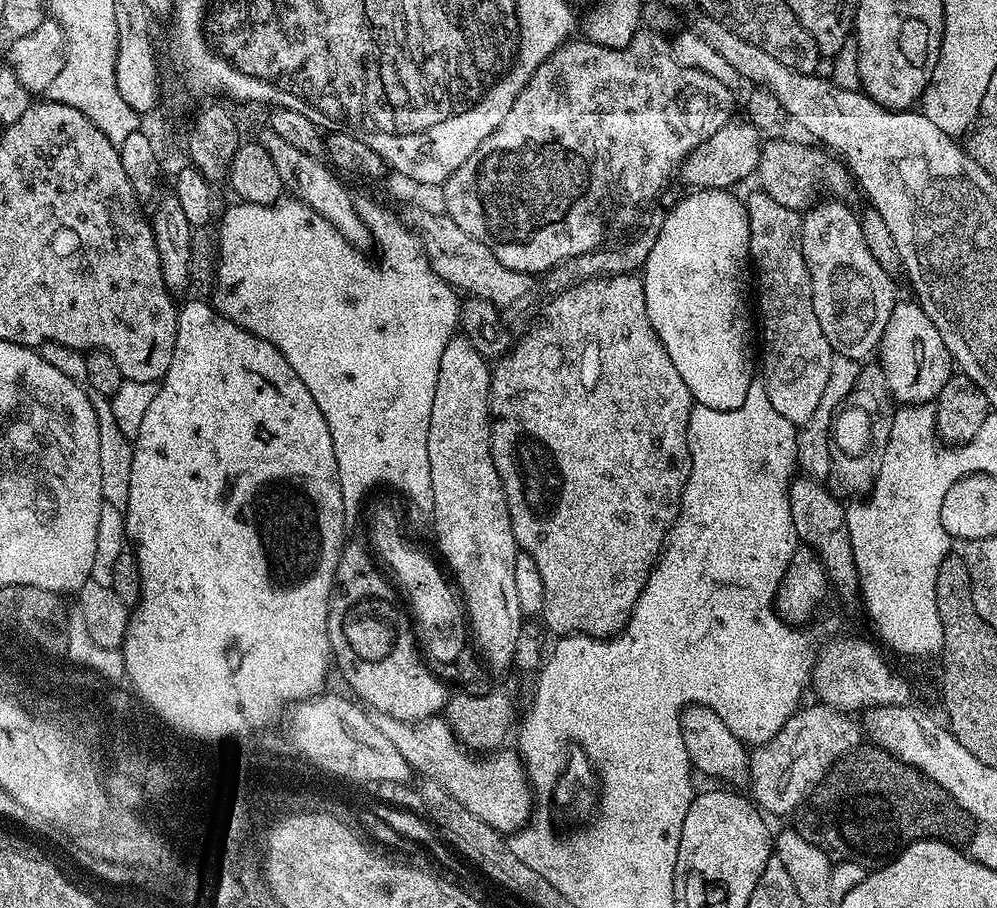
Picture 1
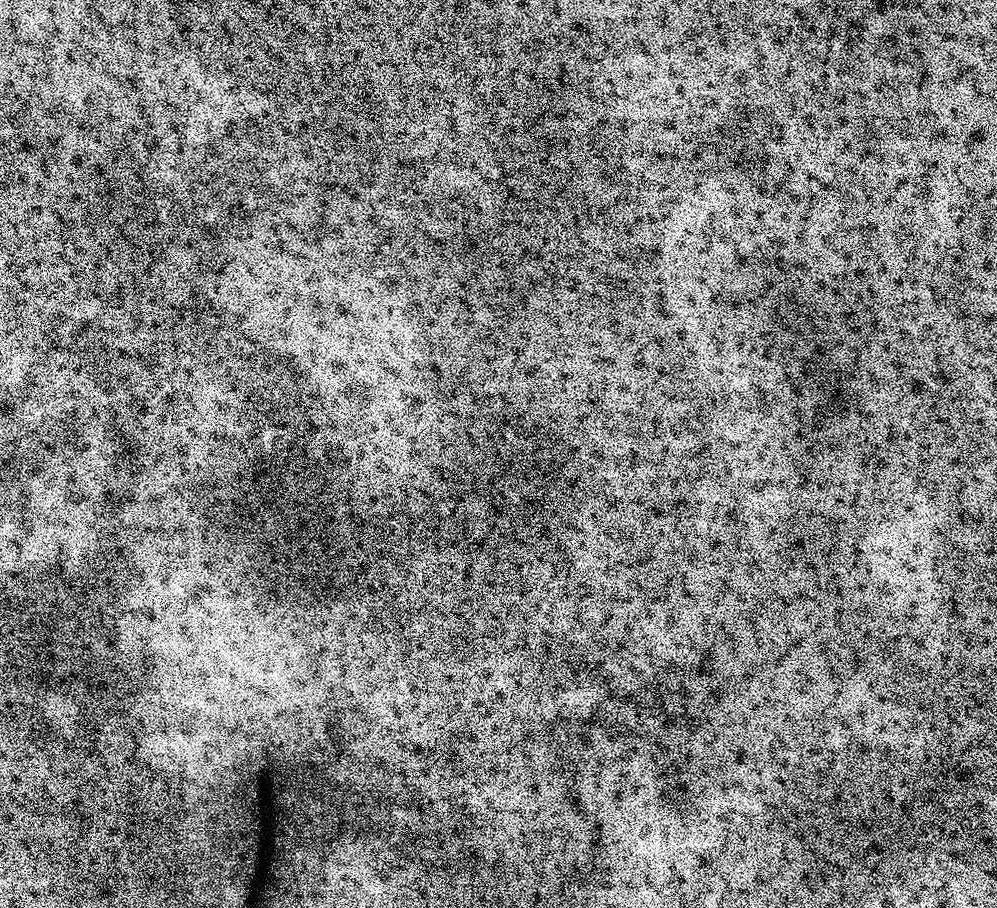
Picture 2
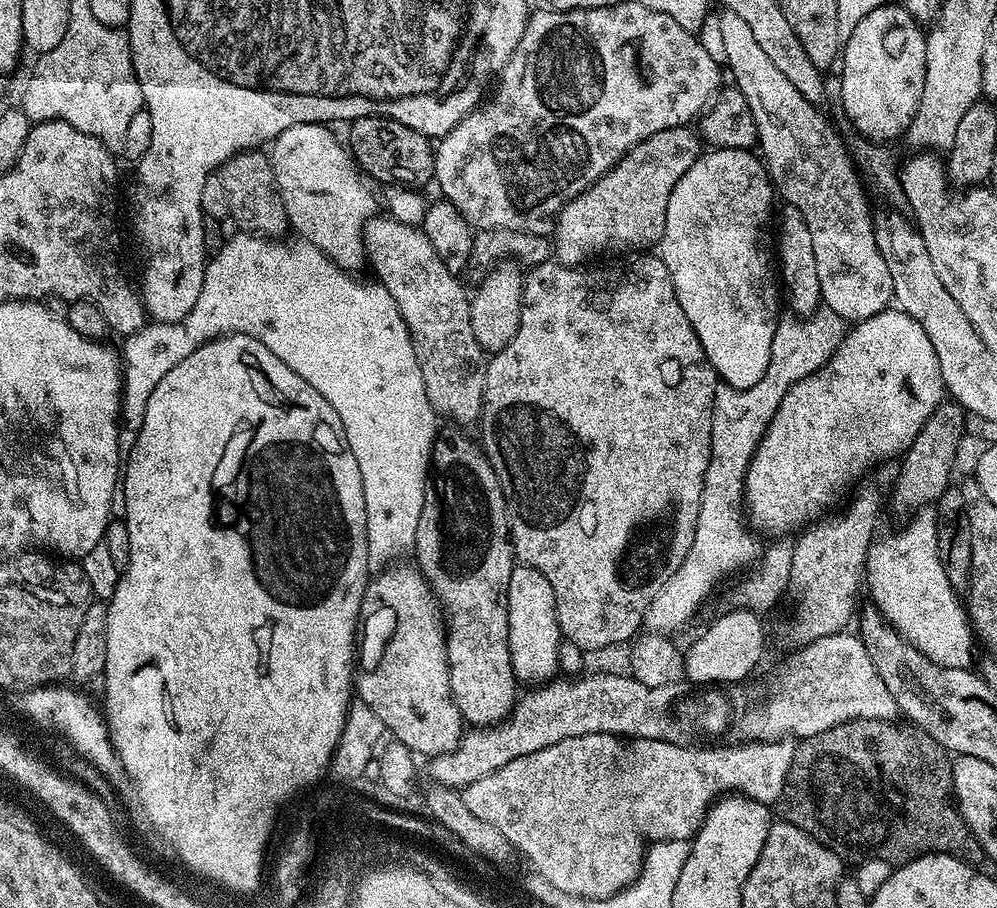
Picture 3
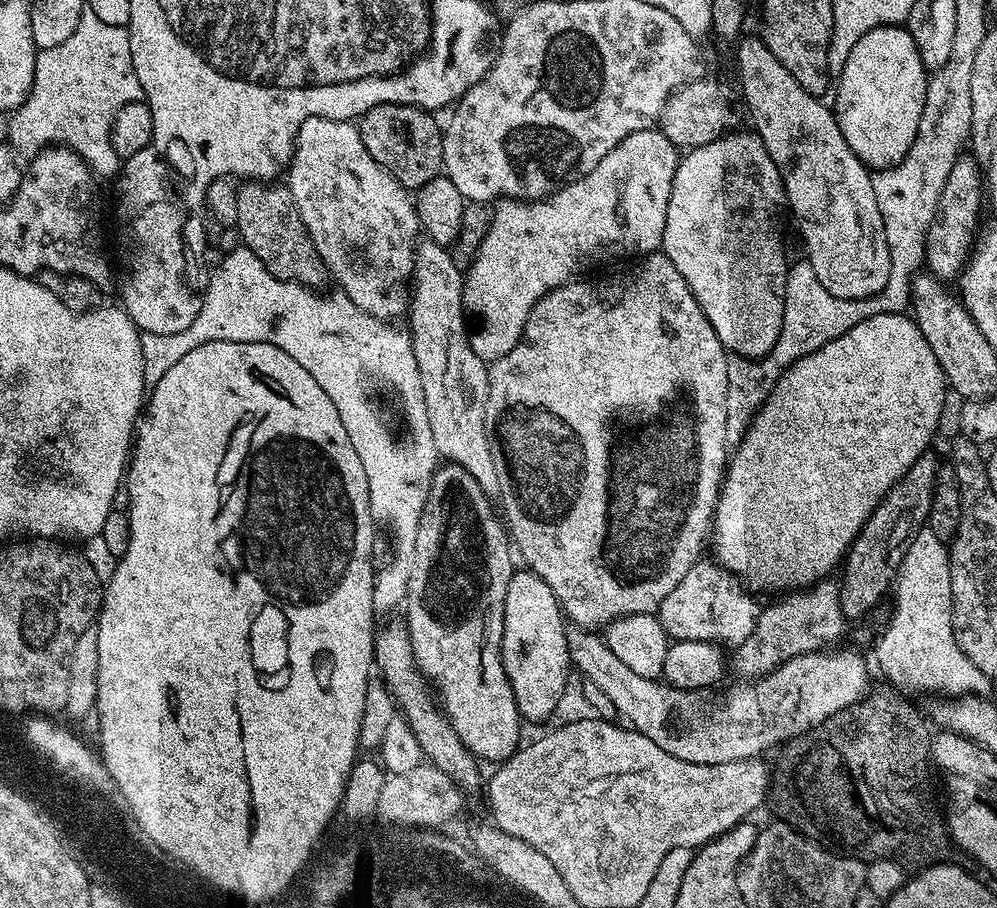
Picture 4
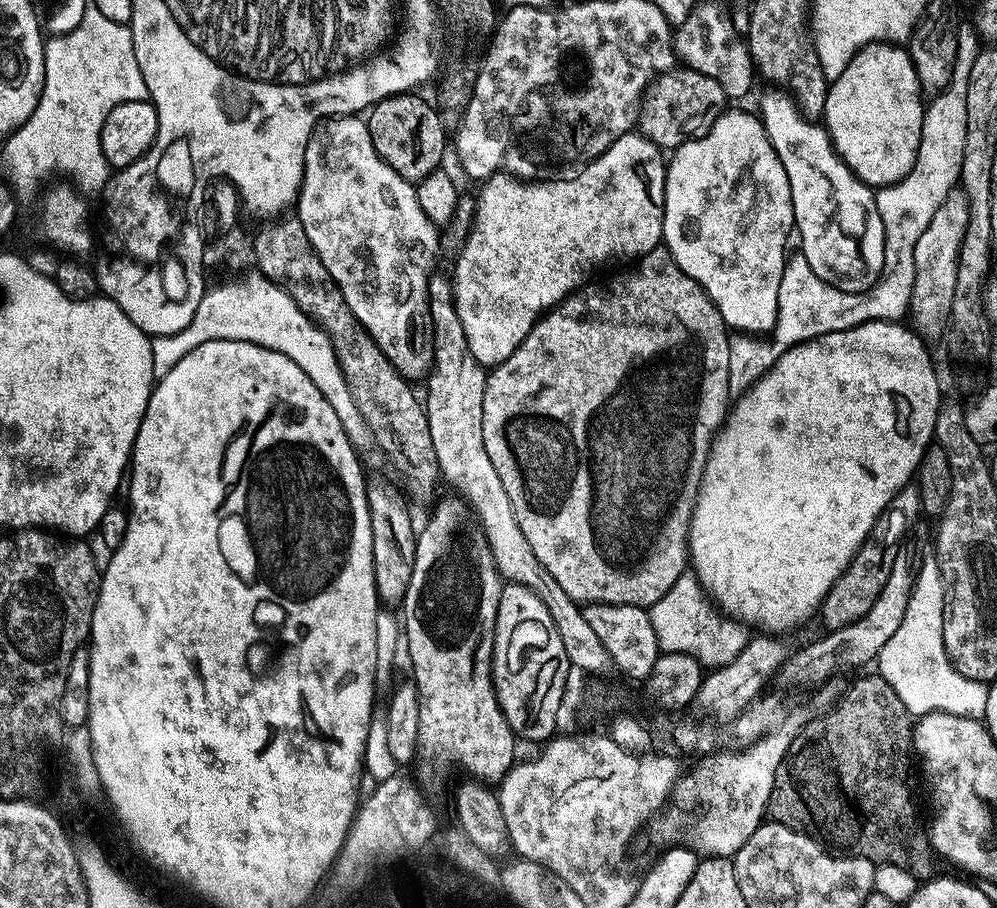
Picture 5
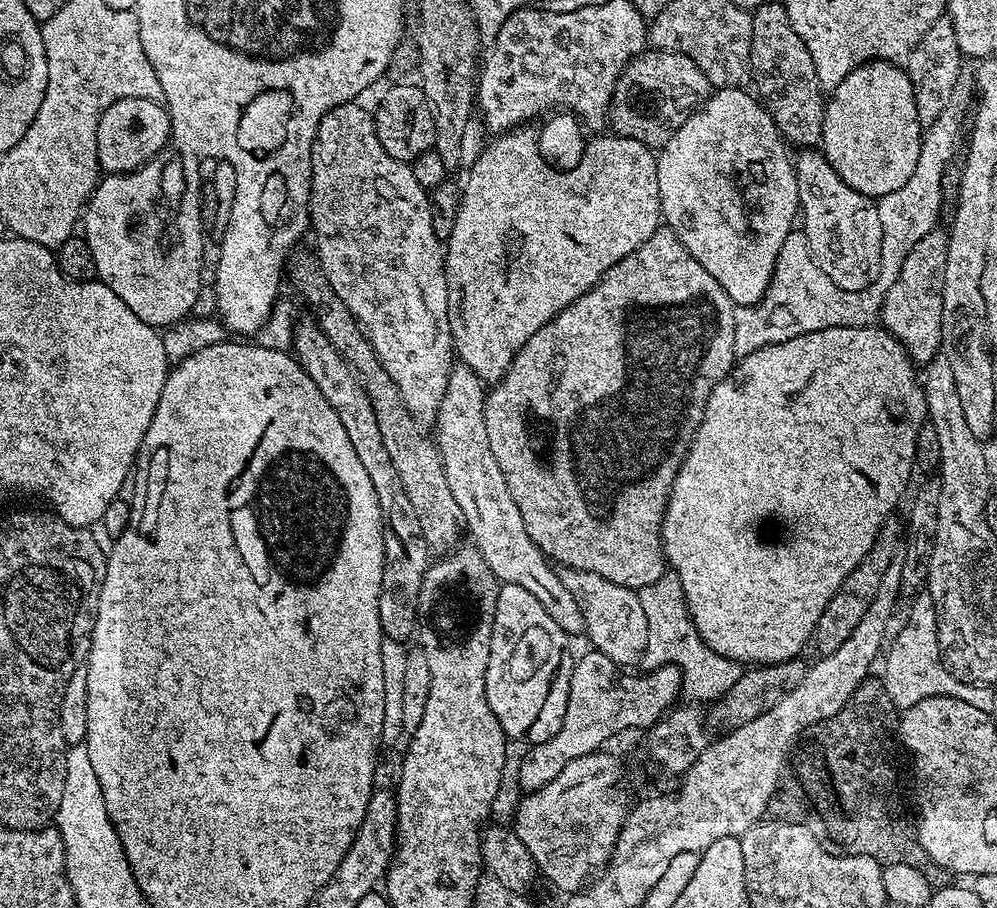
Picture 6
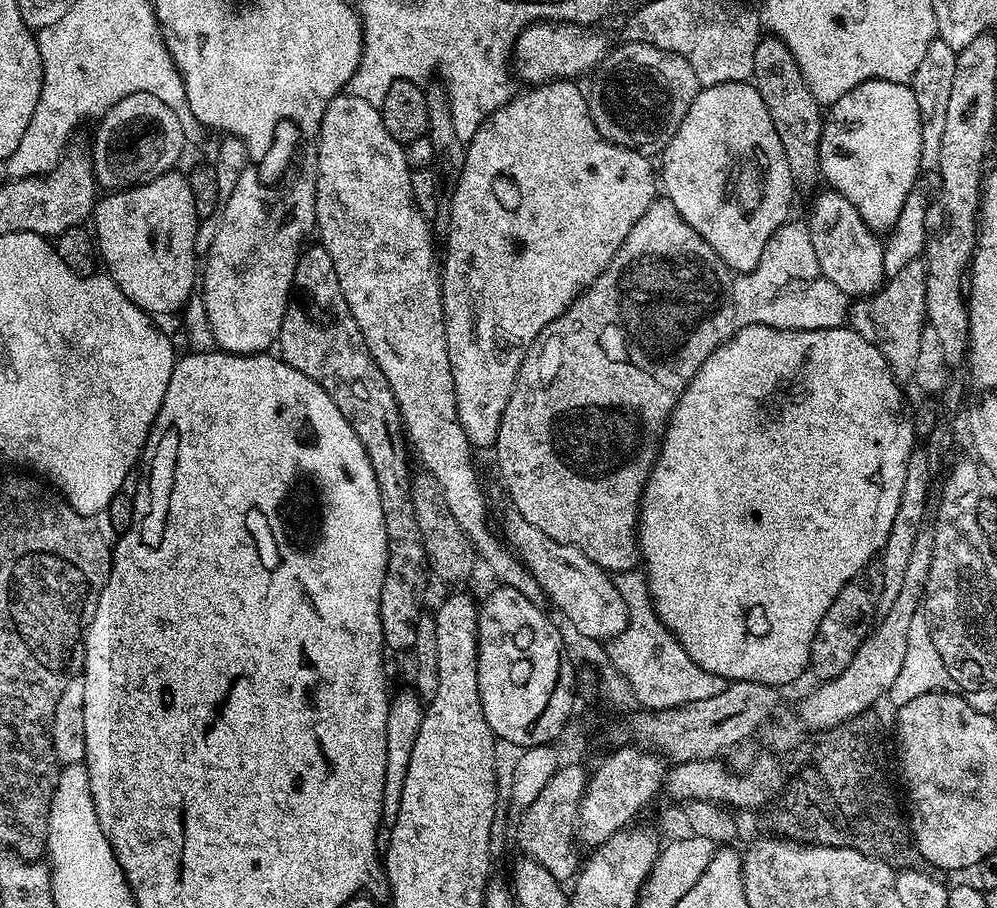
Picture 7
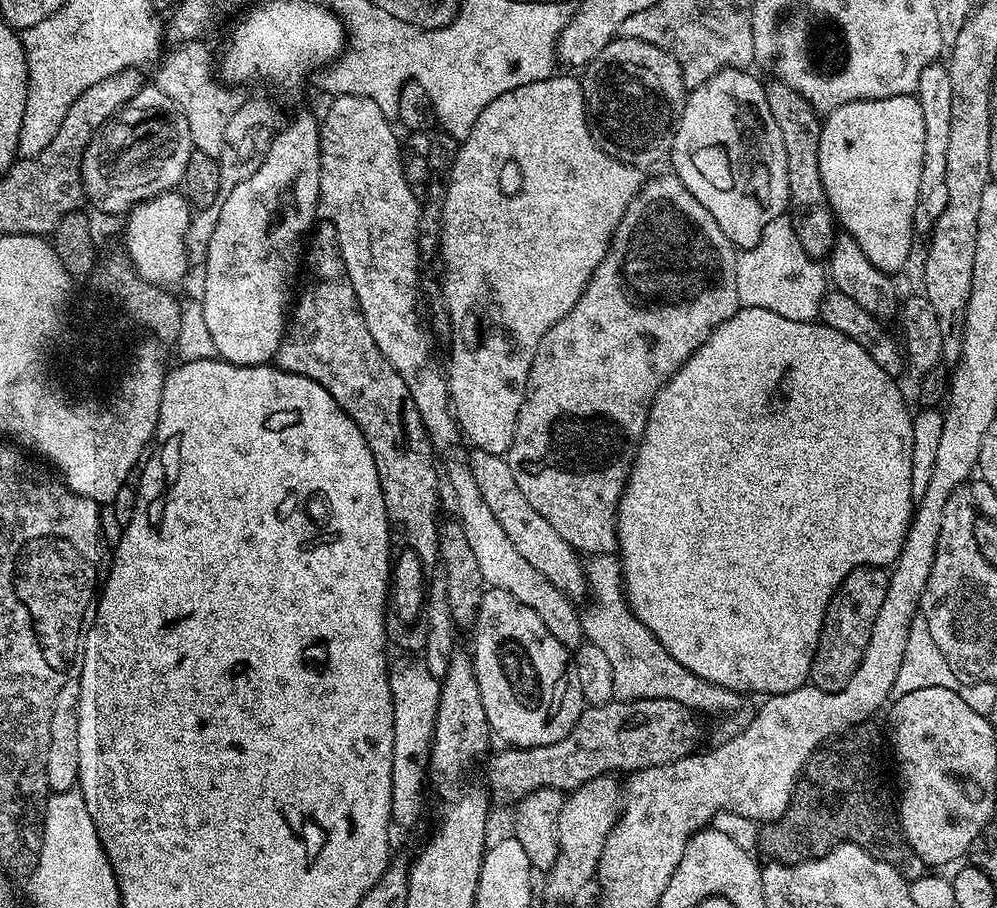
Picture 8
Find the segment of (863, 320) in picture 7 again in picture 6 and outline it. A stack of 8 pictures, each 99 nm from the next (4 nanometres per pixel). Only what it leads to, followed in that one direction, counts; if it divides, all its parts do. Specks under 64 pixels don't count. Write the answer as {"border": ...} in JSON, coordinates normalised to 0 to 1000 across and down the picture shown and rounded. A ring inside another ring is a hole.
{"border":[[[937,253],[923,263],[913,280],[909,280],[903,305],[893,315],[885,333],[882,356],[911,387],[911,393],[919,403],[926,403],[945,388],[945,302],[949,302],[950,270],[951,257],[947,253]]]}

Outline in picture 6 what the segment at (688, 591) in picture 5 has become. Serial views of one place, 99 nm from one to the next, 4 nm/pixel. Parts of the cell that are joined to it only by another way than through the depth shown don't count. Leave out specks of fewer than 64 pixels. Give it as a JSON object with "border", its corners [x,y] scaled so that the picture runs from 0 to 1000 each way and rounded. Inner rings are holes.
{"border":[[[668,632],[660,637],[660,641],[652,641],[652,645],[641,649],[640,655],[644,663],[644,672],[648,672],[648,689],[650,702],[644,724],[647,737],[662,736],[666,731],[679,731],[684,742],[684,762],[691,772],[717,773],[723,767],[728,765],[732,756],[744,747],[748,738],[747,732],[739,727],[724,725],[700,698],[696,685],[690,675],[688,659],[684,650],[684,643],[680,641],[677,632]]]}

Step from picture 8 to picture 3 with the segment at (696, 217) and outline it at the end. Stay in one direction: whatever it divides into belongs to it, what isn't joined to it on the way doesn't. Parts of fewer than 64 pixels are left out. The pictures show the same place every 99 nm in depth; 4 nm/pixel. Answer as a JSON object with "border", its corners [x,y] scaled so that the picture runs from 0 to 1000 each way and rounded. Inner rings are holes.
{"border":[[[642,280],[631,286],[634,287],[627,295],[610,295],[607,300],[602,295],[594,295],[595,293],[571,293],[561,289],[553,289],[554,291],[542,291],[534,301],[531,298],[527,303],[520,363],[516,368],[516,372],[512,372],[509,381],[503,388],[496,389],[488,398],[485,452],[481,455],[479,464],[479,472],[481,471],[480,488],[483,490],[485,501],[489,503],[491,513],[504,535],[506,552],[510,554],[510,579],[517,616],[528,623],[536,623],[536,628],[541,628],[551,639],[552,645],[556,645],[558,675],[562,686],[563,702],[569,708],[571,705],[576,713],[583,714],[586,718],[602,718],[605,714],[616,713],[617,709],[628,708],[627,710],[629,710],[643,695],[643,693],[641,694],[642,686],[645,685],[650,669],[657,663],[658,655],[665,648],[667,651],[673,644],[680,623],[684,623],[684,615],[688,615],[688,610],[692,610],[692,597],[696,597],[696,584],[700,579],[700,557],[704,553],[706,523],[708,522],[708,513],[712,509],[712,491],[714,490],[714,444],[718,437],[720,426],[719,412],[712,403],[712,399],[692,359],[688,346],[684,346],[684,337],[680,337],[680,328],[676,324],[676,315],[672,311],[672,297],[668,297],[666,287],[658,280]]]}

